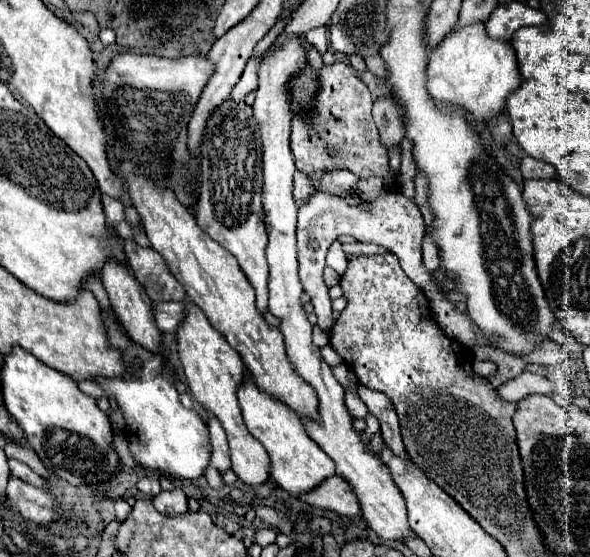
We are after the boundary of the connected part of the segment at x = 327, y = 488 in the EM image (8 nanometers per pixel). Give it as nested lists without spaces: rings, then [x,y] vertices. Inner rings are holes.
[[[340,476],[326,478],[316,488],[304,492],[300,496],[300,500],[310,504],[310,506],[334,510],[342,516],[360,516],[354,492],[350,490],[350,486]]]

